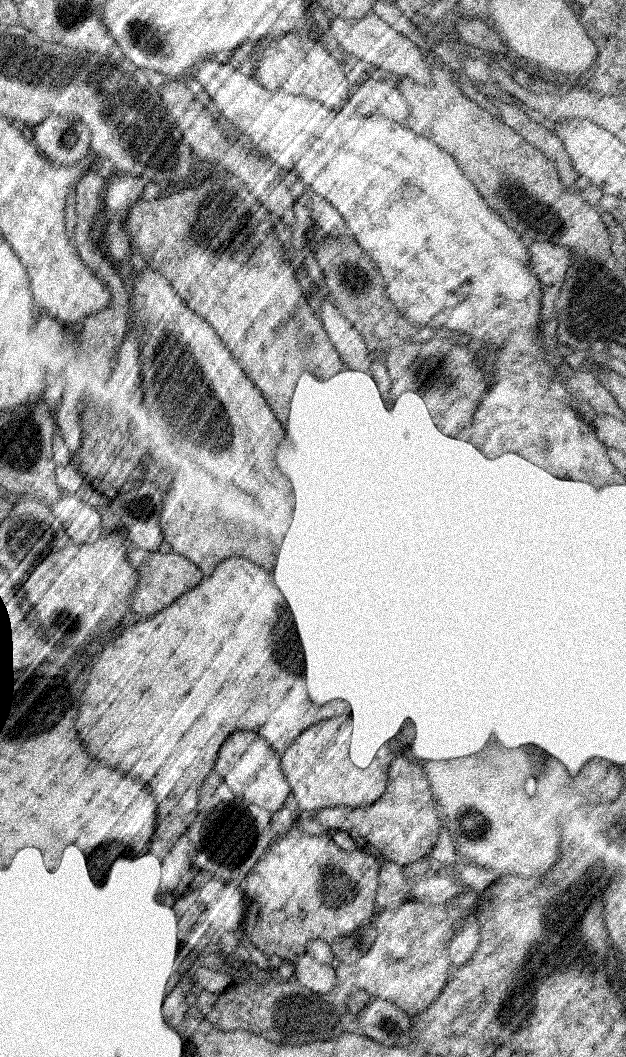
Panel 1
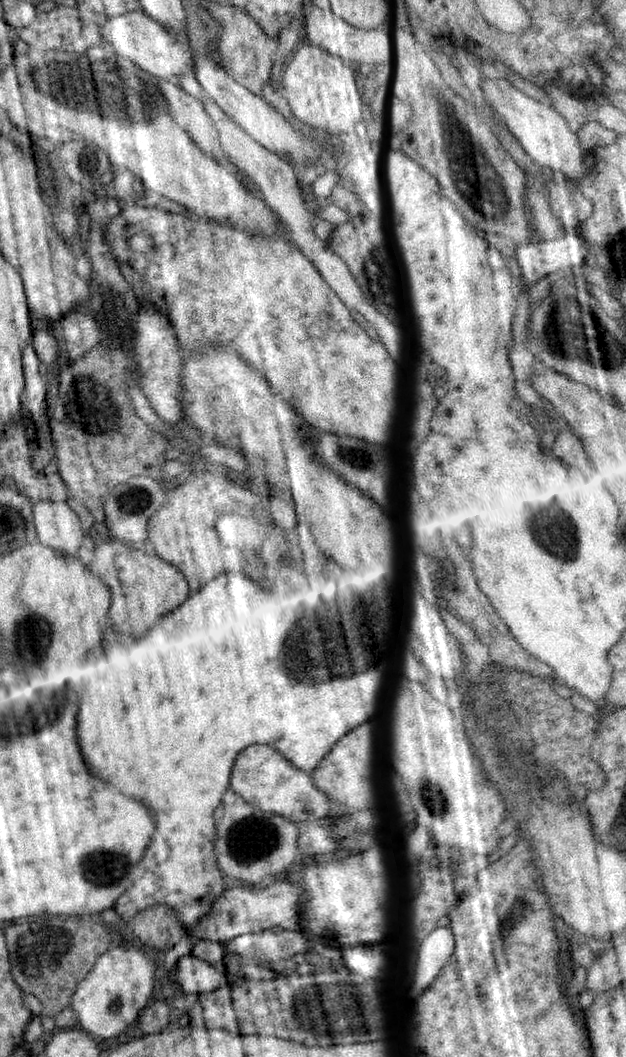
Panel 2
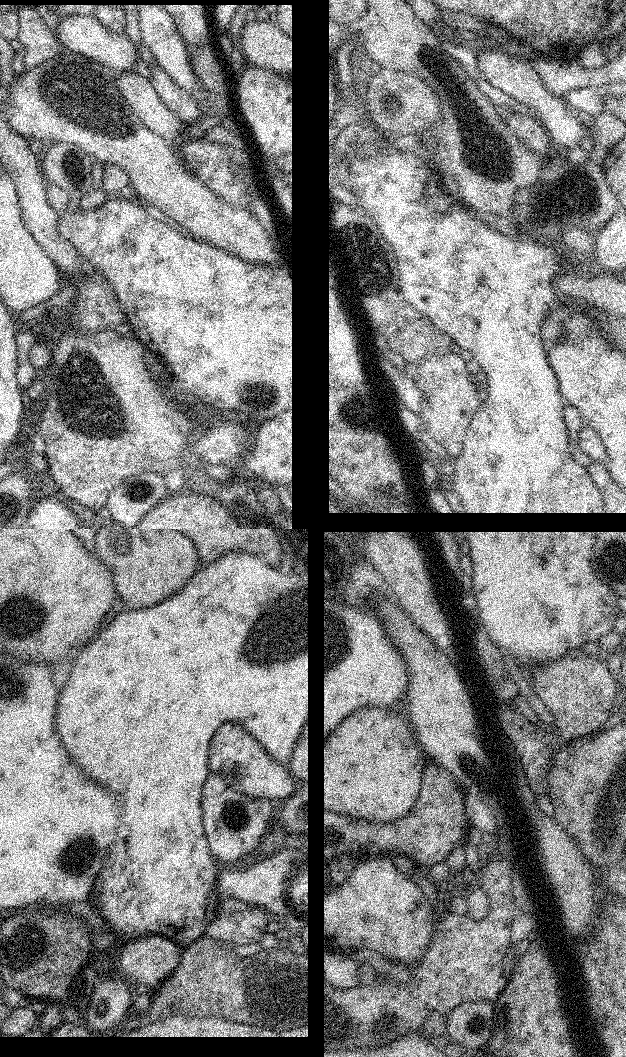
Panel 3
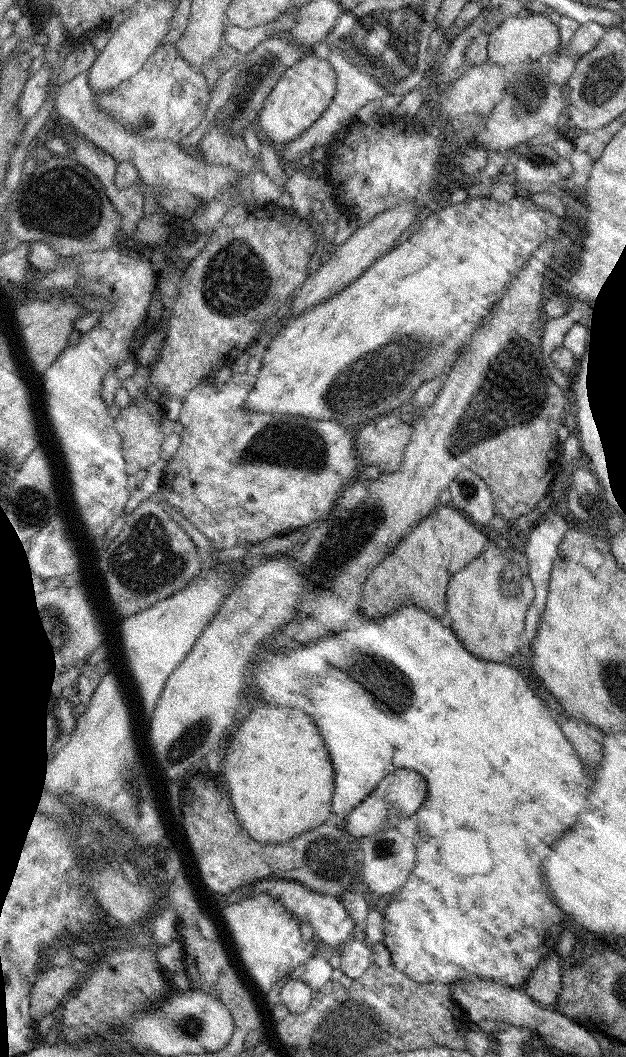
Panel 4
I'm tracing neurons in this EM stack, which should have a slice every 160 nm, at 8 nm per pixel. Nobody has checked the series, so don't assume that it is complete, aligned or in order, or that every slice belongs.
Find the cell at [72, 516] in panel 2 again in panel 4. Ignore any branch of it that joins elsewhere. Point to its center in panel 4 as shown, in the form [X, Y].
[541, 545]

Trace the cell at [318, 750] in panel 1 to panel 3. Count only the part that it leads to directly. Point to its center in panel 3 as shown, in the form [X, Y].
[372, 769]

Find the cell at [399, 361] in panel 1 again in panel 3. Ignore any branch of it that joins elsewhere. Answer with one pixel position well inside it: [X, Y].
[449, 398]

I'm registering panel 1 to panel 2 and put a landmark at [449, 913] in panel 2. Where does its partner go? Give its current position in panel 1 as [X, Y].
[485, 922]

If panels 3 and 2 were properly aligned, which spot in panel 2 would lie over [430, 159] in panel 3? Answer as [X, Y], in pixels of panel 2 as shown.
[420, 170]

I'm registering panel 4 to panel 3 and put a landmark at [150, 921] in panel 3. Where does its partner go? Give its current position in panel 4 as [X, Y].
[467, 950]

